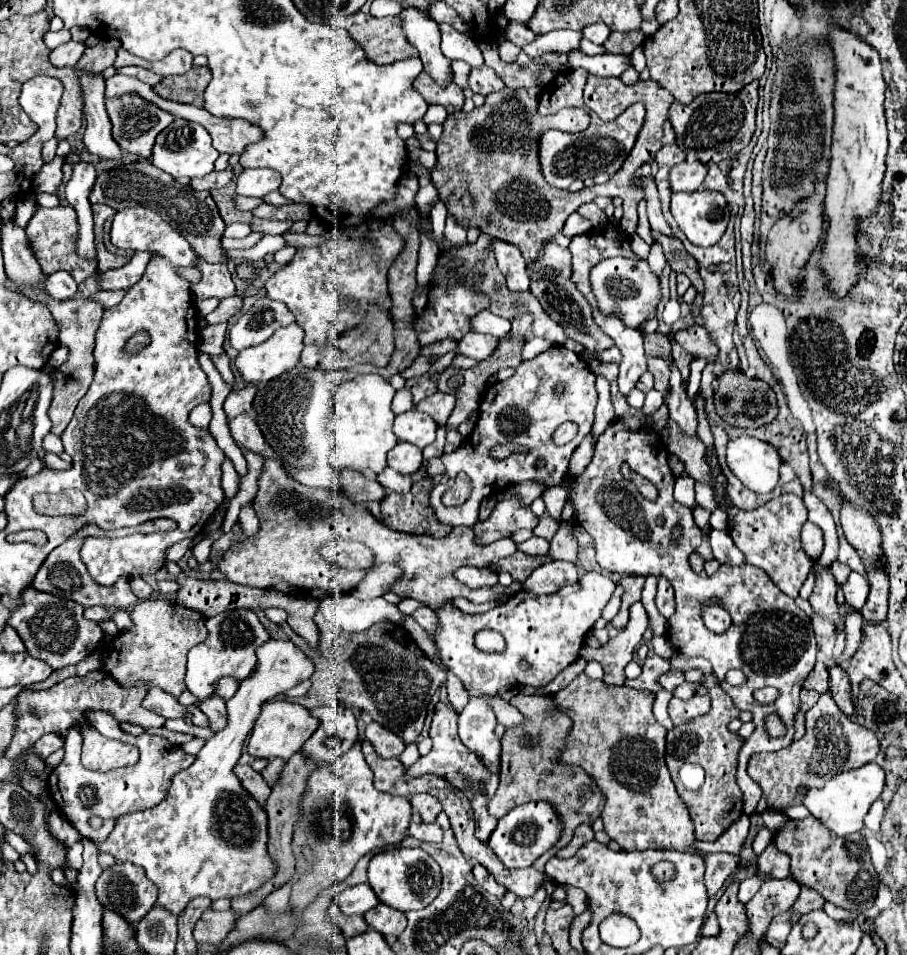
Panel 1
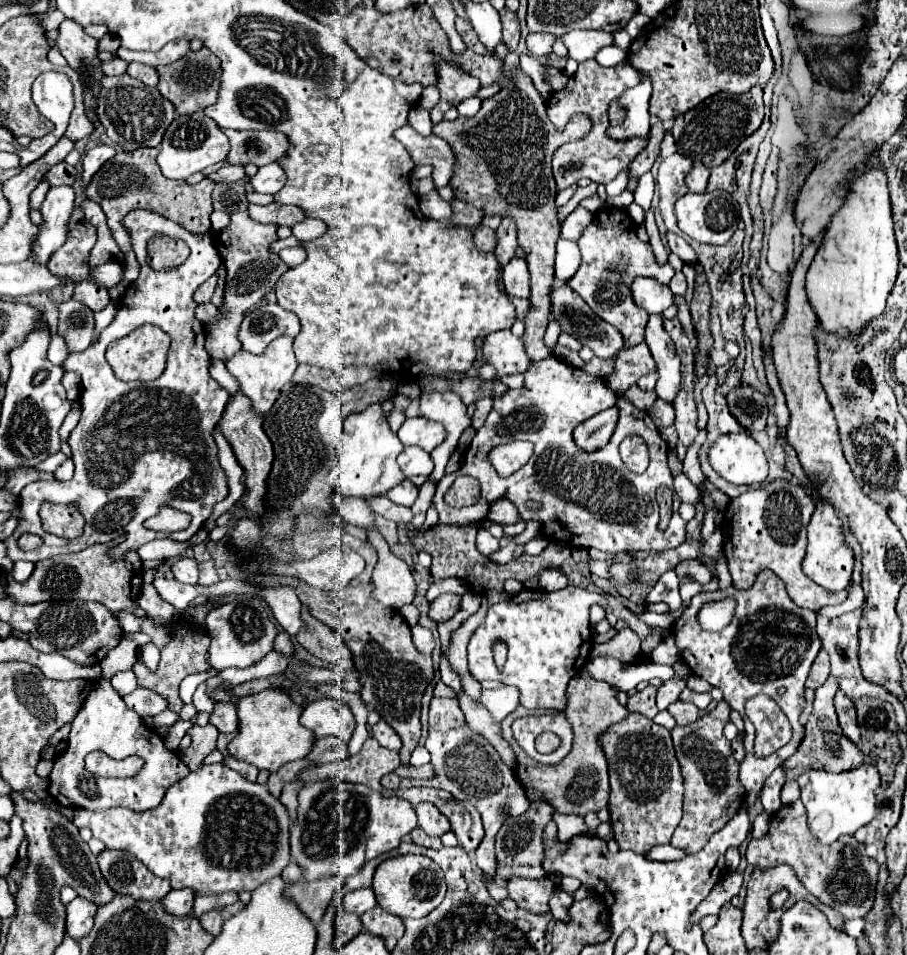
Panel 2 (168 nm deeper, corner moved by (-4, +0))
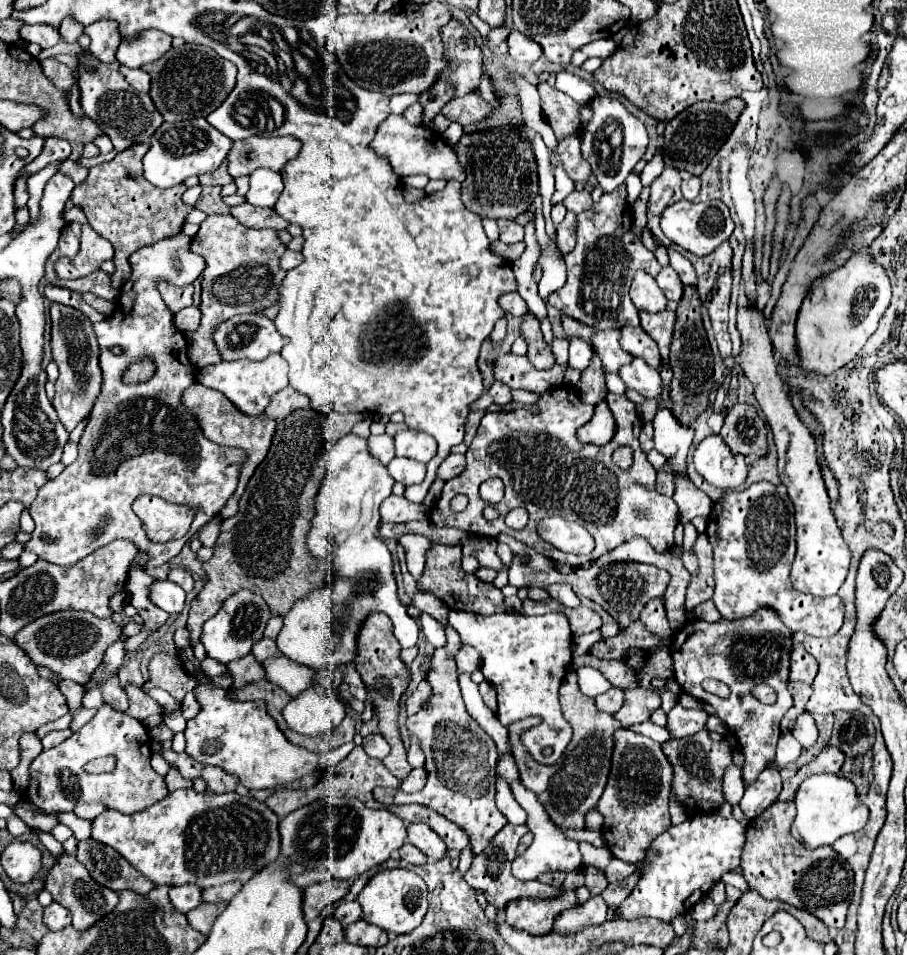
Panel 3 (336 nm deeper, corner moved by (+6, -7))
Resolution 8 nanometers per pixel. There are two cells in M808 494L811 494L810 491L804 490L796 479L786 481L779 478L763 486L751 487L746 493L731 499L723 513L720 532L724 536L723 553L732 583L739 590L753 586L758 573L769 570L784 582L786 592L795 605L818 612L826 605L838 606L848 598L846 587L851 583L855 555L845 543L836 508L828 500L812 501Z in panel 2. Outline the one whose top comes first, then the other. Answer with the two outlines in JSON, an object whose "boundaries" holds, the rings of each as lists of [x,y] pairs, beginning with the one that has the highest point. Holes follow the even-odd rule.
{"boundaries":[[[[776,479],[772,483],[751,487],[746,493],[731,499],[721,524],[724,537],[723,553],[731,573],[732,583],[745,590],[753,586],[758,573],[772,571],[784,582],[786,592],[795,605],[818,612],[826,605],[838,606],[848,598],[848,590],[831,592],[823,590],[802,571],[807,549],[807,528],[817,501],[812,501],[810,491],[804,490],[796,479]]],[[[820,499],[816,503],[807,528],[807,549],[802,562],[802,571],[825,591],[846,590],[847,585],[851,583],[855,555],[845,543],[842,529],[836,508],[828,500]]]]}

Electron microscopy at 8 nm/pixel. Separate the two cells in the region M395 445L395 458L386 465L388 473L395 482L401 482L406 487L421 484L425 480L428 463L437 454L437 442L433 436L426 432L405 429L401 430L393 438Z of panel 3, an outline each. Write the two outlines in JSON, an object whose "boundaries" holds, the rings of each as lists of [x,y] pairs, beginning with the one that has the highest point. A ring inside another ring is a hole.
{"boundaries":[[[[405,429],[393,438],[395,457],[404,457],[428,465],[437,454],[437,442],[426,432]]],[[[395,457],[386,468],[395,482],[401,482],[407,487],[421,484],[425,480],[428,465],[409,458]]]]}

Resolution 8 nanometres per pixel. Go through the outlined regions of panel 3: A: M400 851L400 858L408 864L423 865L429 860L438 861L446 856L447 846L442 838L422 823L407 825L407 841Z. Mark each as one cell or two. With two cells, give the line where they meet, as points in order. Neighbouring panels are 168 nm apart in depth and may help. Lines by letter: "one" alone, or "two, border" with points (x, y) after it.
A: two, border (407, 841), (419, 850), (430, 859)

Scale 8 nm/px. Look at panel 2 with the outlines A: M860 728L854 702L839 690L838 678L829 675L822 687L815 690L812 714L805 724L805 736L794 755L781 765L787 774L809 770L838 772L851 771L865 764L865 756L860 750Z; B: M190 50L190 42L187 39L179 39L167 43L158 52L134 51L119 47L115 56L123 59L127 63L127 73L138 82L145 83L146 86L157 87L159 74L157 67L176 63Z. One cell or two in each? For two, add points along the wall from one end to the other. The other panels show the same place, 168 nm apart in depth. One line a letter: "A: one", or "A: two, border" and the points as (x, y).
A: two, border (838, 689), (833, 697), (838, 724), (841, 727), (841, 731), (858, 744)
B: two, border (127, 64), (137, 61), (156, 68)

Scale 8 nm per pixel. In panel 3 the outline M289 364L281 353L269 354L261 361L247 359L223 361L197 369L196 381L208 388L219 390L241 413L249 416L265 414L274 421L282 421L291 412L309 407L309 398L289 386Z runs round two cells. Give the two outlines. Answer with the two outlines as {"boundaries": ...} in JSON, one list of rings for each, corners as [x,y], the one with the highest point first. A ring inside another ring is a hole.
{"boundaries":[[[[274,353],[261,361],[241,359],[200,367],[195,378],[200,384],[219,390],[229,402],[237,405],[241,413],[258,416],[269,406],[274,395],[289,386],[288,373],[289,364],[281,353]]],[[[286,386],[272,397],[263,414],[271,420],[282,421],[291,415],[291,412],[303,410],[306,407],[309,407],[309,398],[300,394],[296,389],[292,389],[292,386]]]]}

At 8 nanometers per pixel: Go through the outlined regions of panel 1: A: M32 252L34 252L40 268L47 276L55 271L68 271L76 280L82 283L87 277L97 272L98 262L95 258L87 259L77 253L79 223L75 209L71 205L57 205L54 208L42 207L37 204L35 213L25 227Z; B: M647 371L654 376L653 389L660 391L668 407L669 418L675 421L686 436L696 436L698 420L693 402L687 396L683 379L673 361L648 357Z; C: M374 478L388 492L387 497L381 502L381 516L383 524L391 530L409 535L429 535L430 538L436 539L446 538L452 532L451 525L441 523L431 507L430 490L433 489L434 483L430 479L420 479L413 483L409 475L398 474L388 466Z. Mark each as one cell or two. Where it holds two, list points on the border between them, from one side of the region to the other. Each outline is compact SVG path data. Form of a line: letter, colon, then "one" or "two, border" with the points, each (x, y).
A: one
B: two, border (669, 361), (668, 379), (666, 396)
C: two, border (413, 483), (409, 490), (403, 494), (392, 491), (388, 493)

